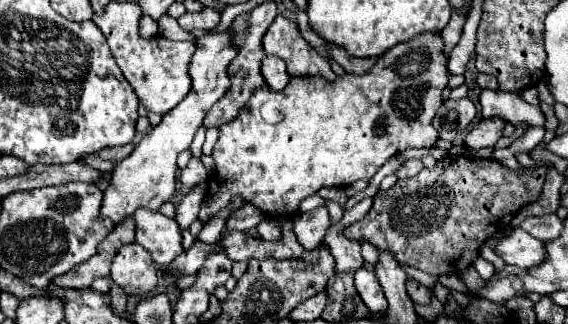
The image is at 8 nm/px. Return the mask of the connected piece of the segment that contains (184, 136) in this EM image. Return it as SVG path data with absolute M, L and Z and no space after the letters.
M232 28L224 32L208 32L200 34L196 38L196 52L190 58L188 64L188 74L192 78L192 90L188 96L168 114L162 116L162 122L146 134L132 154L118 162L112 170L112 182L104 190L104 200L102 200L102 214L112 218L114 224L122 222L126 216L132 216L138 208L148 208L148 210L158 210L162 202L170 200L174 194L174 182L178 176L178 166L176 158L182 150L188 150L192 144L192 138L196 130L202 126L202 120L206 112L218 102L230 88L230 78L226 74L228 64L236 56L236 46L232 44L230 34Z

